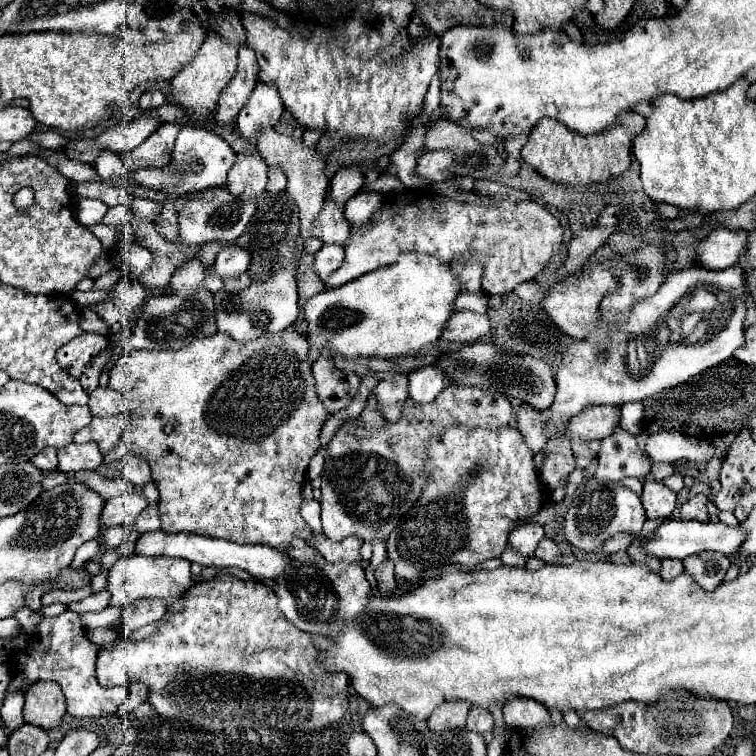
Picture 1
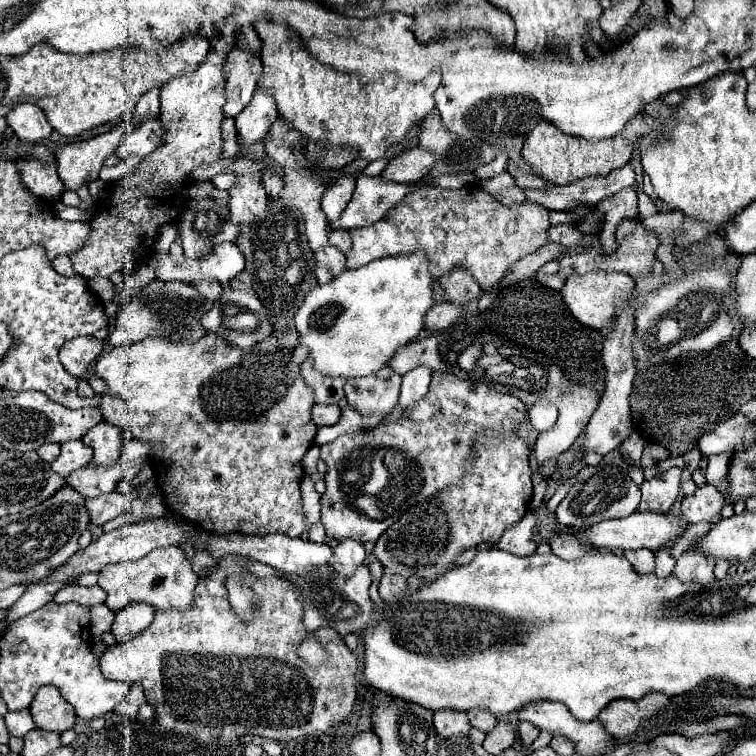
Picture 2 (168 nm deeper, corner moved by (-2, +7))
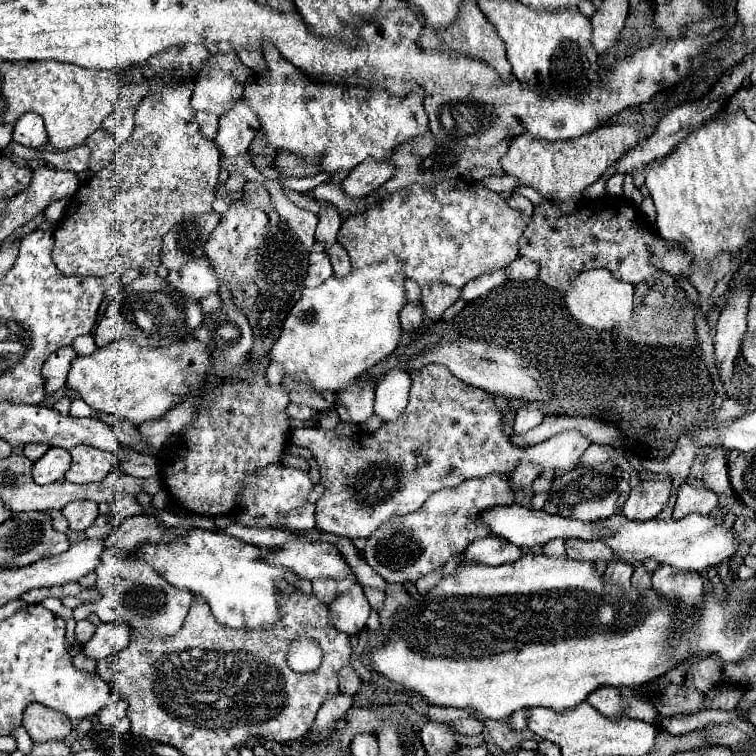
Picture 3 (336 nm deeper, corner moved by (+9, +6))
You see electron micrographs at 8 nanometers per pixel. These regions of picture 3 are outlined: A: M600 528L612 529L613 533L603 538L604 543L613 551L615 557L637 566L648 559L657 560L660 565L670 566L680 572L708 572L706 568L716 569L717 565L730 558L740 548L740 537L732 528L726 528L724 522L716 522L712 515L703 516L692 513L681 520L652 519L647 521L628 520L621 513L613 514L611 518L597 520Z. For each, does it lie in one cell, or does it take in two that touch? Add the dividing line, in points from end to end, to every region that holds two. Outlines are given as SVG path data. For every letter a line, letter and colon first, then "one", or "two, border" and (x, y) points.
A: one

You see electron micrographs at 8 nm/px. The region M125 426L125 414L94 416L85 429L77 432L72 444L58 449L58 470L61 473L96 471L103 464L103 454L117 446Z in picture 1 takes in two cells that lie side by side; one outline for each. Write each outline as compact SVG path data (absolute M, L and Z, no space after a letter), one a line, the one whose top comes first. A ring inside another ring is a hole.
M115 414L109 417L94 416L85 429L77 432L77 435L74 436L74 442L92 441L98 445L102 453L106 453L117 446L125 426L127 426L125 414Z
M92 441L64 446L57 451L58 470L61 473L77 471L96 471L103 464L103 455L100 448Z

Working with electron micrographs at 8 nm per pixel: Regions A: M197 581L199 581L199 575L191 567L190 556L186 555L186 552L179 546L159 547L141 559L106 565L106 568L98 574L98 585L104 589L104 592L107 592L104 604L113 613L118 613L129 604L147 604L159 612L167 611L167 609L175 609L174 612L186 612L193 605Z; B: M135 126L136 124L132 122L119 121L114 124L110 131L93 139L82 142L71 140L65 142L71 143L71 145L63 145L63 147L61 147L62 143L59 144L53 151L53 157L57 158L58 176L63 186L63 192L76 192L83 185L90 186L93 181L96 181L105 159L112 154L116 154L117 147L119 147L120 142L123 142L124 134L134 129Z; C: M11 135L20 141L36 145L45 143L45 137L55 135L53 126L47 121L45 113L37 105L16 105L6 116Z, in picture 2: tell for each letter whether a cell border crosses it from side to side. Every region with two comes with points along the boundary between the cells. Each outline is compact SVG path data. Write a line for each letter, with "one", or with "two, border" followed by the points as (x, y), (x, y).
A: one
B: one
C: one

